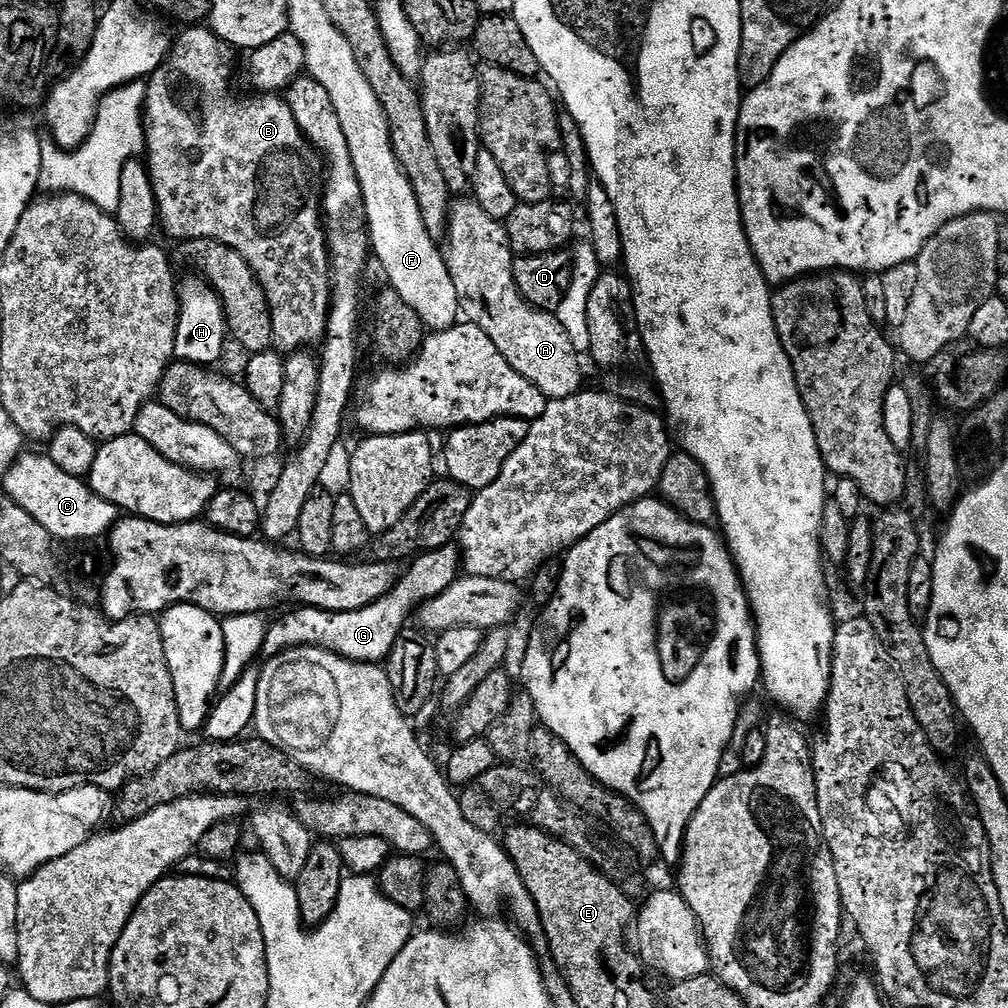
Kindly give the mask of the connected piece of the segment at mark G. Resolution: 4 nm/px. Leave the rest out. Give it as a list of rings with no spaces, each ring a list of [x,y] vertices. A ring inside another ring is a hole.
[[[453,542],[435,548],[429,552],[419,553],[407,565],[408,570],[397,579],[390,591],[362,610],[349,612],[327,612],[321,608],[296,606],[285,614],[281,620],[267,625],[263,655],[276,656],[293,646],[306,648],[326,648],[337,652],[348,660],[357,660],[363,664],[380,664],[387,661],[392,648],[402,633],[409,627],[408,619],[430,598],[438,598],[462,575],[462,553],[459,543]],[[409,567],[409,568],[408,568]],[[408,624],[408,625],[407,625]]]

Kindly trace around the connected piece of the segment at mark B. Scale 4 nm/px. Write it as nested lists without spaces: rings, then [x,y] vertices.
[[[188,26],[183,29],[184,33],[179,37],[175,37],[172,45],[172,51],[169,52],[167,61],[160,69],[151,76],[147,77],[146,83],[148,93],[146,94],[146,102],[144,103],[144,143],[146,145],[146,163],[148,165],[148,173],[152,179],[154,186],[154,194],[158,202],[158,210],[160,211],[159,223],[176,239],[176,242],[185,240],[217,240],[226,246],[230,246],[234,250],[238,250],[238,254],[242,254],[242,258],[246,258],[248,265],[254,270],[254,274],[258,278],[258,282],[264,287],[264,292],[268,296],[268,305],[272,311],[272,348],[281,354],[291,354],[307,349],[308,344],[319,345],[324,339],[324,331],[328,329],[328,306],[332,299],[332,282],[330,279],[330,261],[328,259],[328,246],[326,243],[326,229],[322,223],[322,177],[326,172],[326,164],[319,152],[312,147],[311,142],[302,134],[302,130],[298,126],[298,122],[294,120],[294,114],[290,112],[290,106],[287,99],[281,98],[276,94],[251,94],[252,96],[232,96],[232,67],[236,64],[237,53],[226,42],[222,42],[222,38],[214,35],[211,27],[208,26]]]

